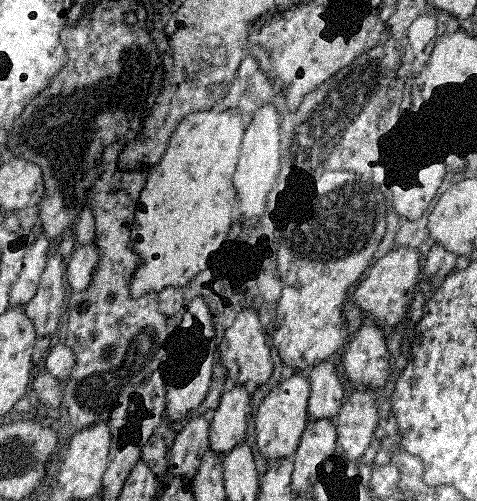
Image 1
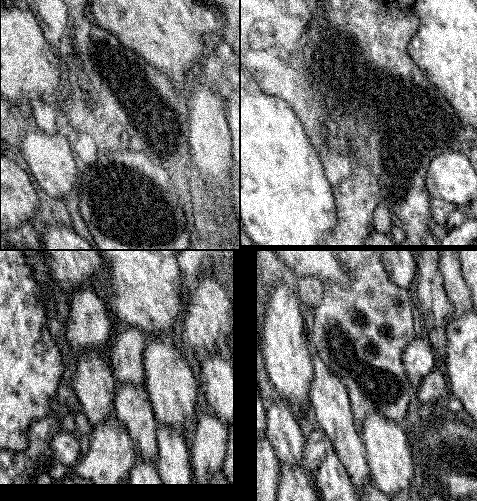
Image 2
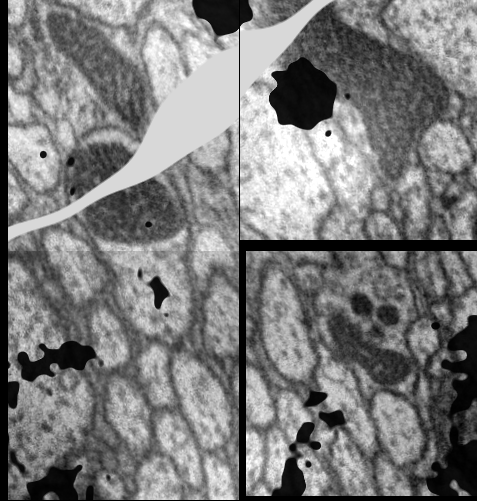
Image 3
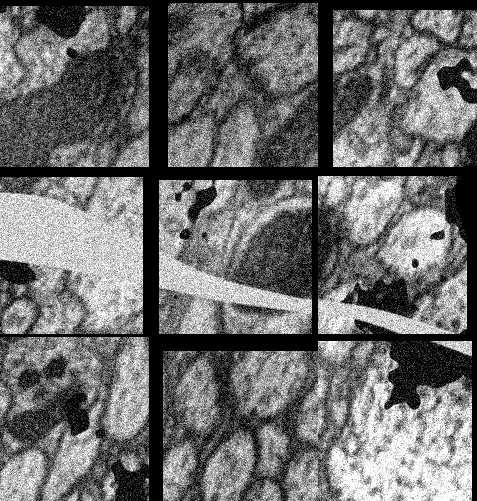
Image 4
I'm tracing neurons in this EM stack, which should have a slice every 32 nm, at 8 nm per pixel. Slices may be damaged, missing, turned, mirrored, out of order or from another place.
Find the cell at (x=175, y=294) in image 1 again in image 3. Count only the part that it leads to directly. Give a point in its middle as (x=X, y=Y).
(x=309, y=277)

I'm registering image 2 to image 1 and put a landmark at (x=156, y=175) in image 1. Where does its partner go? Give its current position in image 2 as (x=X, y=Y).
(x=314, y=163)

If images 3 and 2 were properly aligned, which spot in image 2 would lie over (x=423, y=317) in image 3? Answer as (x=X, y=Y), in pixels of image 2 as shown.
(x=419, y=337)

